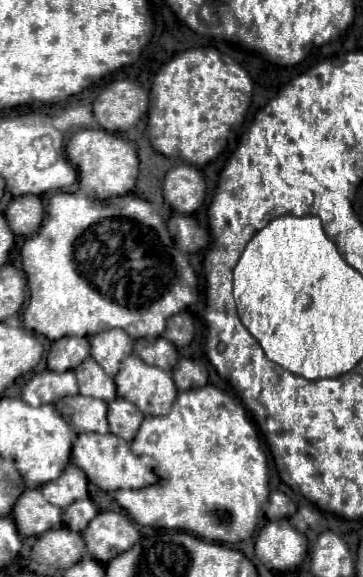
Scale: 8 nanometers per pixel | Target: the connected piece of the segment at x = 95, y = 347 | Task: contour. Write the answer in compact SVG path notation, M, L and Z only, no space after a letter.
M121 328L105 330L89 338L91 342L91 356L103 366L109 376L115 376L121 368L123 358L133 352L135 340Z

